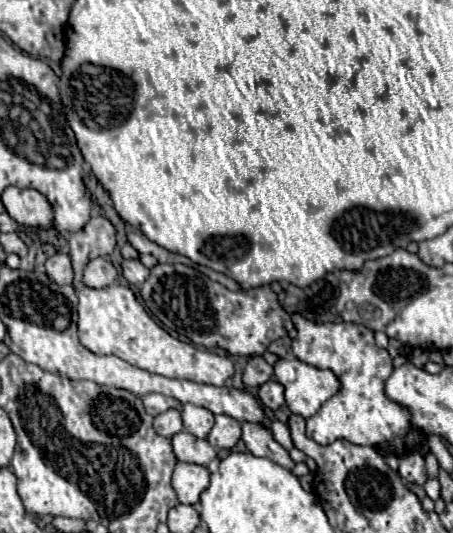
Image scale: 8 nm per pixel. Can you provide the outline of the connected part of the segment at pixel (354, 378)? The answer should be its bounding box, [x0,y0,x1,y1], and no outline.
[292,313,424,457]

